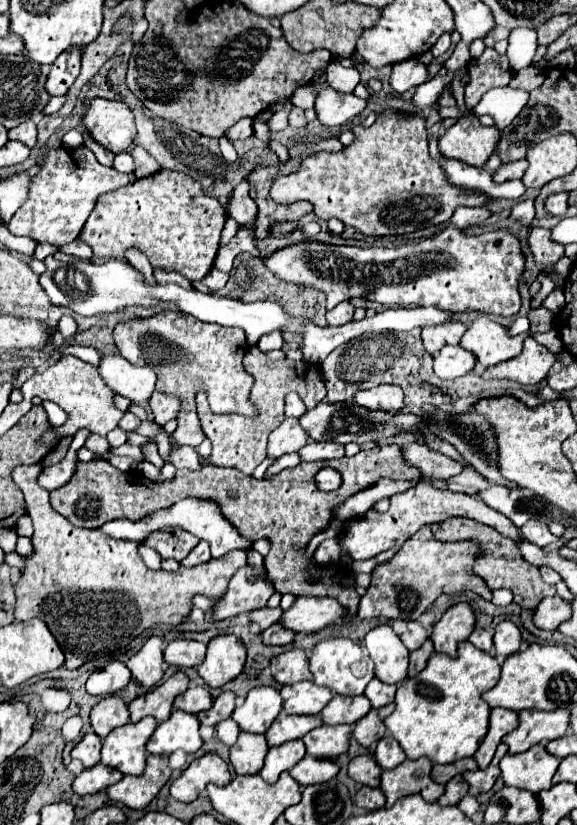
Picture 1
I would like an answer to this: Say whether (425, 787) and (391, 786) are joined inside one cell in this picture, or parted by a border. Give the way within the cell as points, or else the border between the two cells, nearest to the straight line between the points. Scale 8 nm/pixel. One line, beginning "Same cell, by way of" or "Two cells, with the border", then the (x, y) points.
Same cell, by way of (408, 784)

